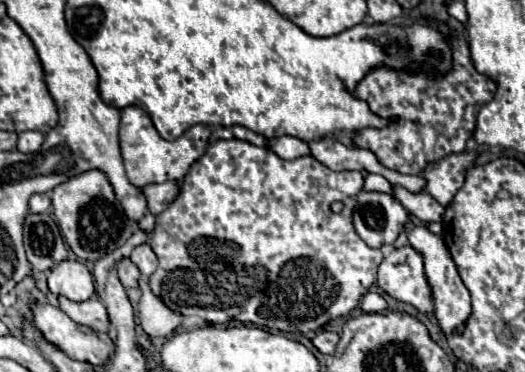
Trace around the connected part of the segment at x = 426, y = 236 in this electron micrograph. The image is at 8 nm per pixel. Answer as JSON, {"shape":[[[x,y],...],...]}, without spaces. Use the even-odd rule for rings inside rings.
{"shape":[[[423,225],[423,249],[421,245],[417,247],[421,253],[423,253],[423,263],[425,267],[429,265],[431,271],[425,271],[425,277],[427,277],[427,283],[431,287],[431,295],[433,295],[433,315],[437,319],[437,325],[441,327],[441,331],[445,335],[449,335],[451,331],[455,331],[459,325],[463,325],[467,319],[469,319],[469,313],[471,313],[471,297],[469,297],[469,291],[465,289],[459,273],[457,273],[457,267],[451,259],[451,253],[443,241],[441,235],[437,233],[431,233],[425,225]]]}

